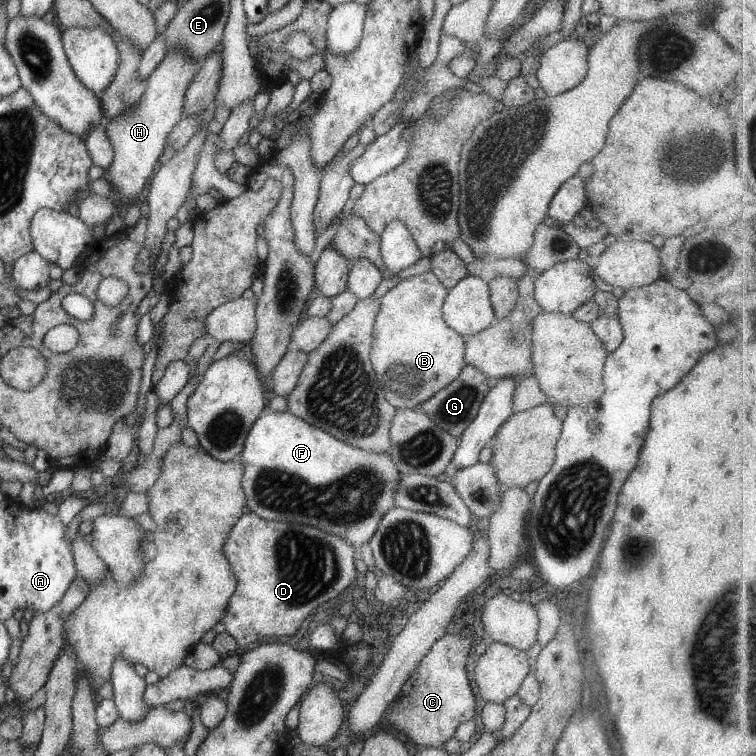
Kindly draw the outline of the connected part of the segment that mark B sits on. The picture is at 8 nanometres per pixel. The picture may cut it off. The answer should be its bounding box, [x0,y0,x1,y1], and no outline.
[370,271,465,410]

